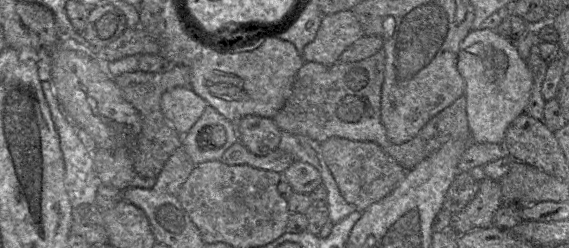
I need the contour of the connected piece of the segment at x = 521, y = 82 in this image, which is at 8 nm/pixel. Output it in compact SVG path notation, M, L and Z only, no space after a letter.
M489 29L471 30L460 44L457 69L464 81L471 142L503 144L508 126L525 112L532 74L515 45Z

